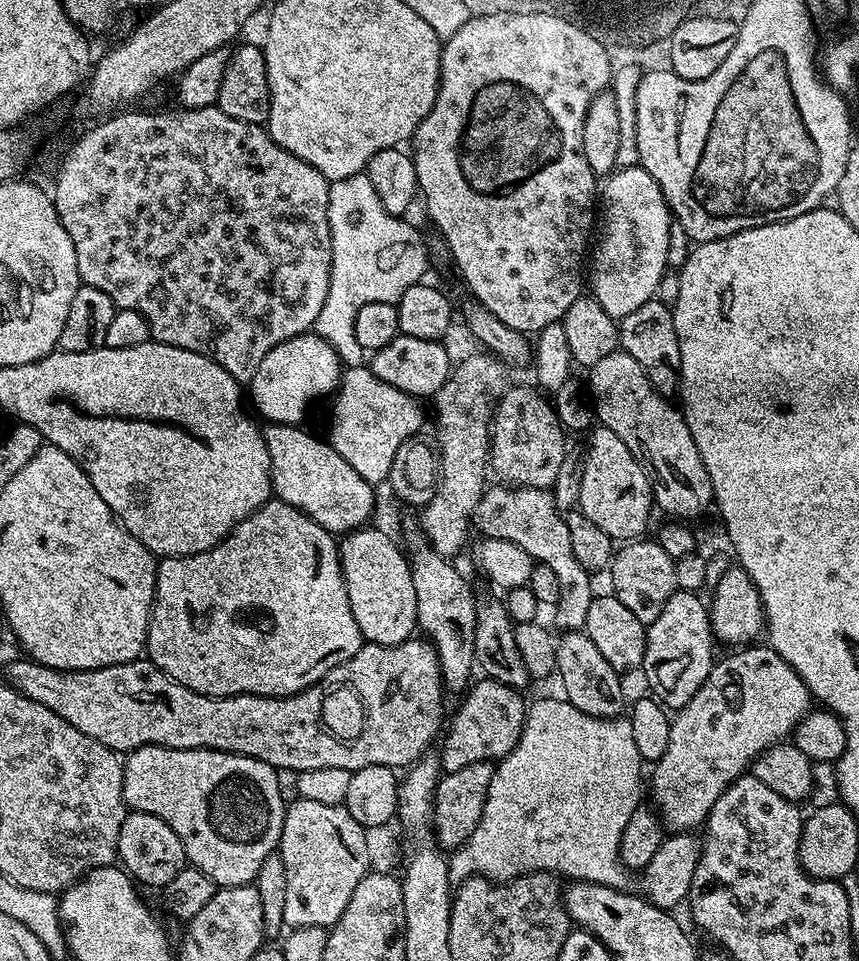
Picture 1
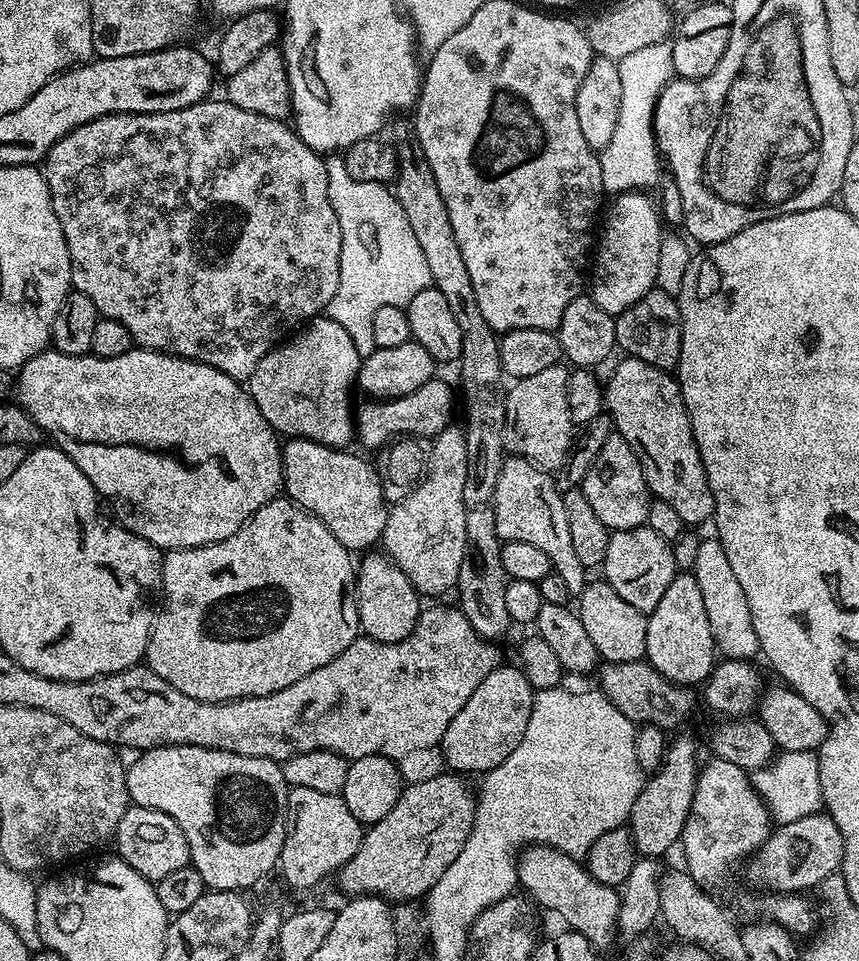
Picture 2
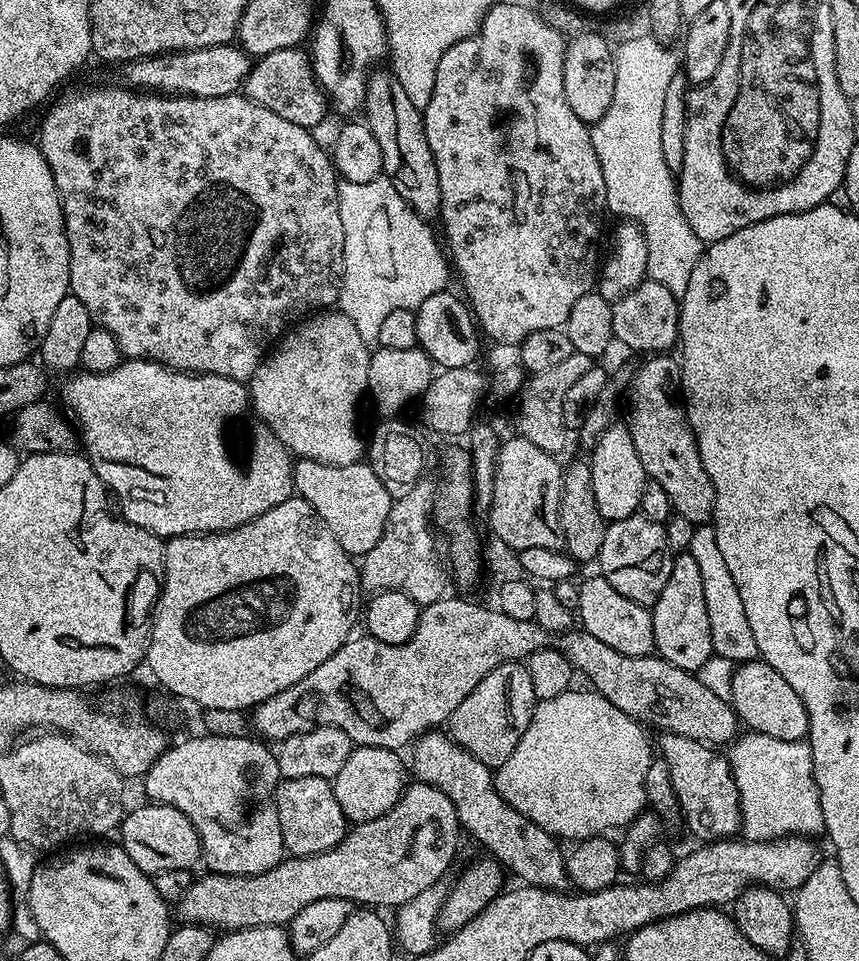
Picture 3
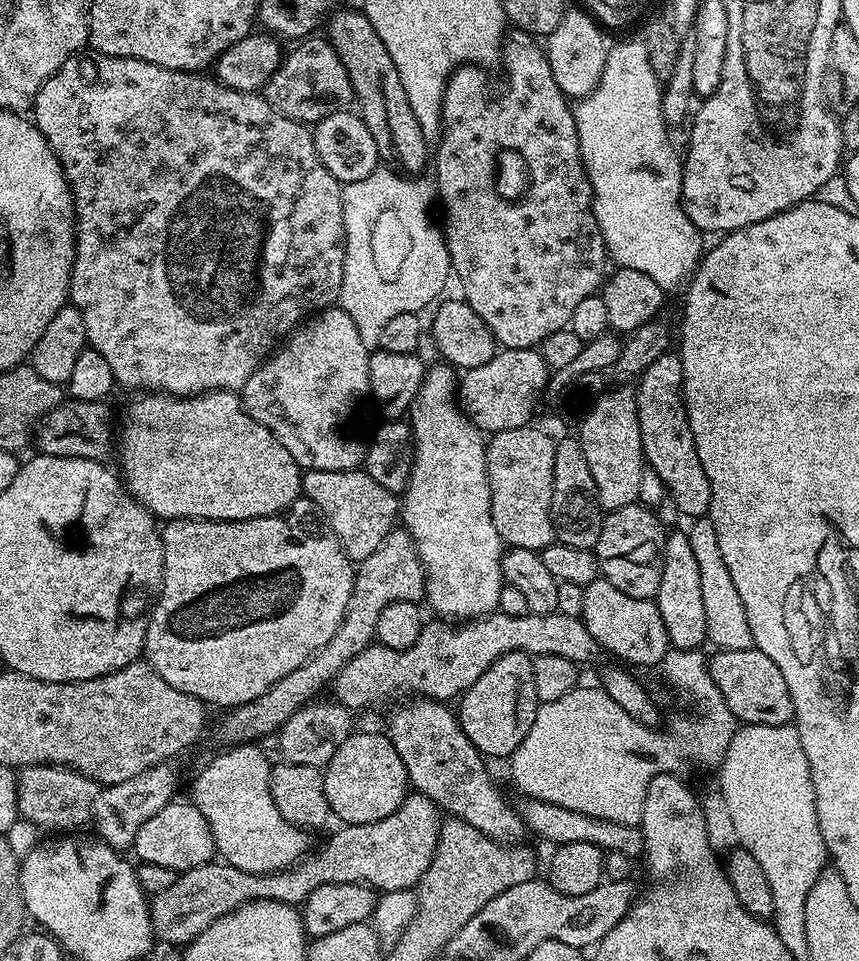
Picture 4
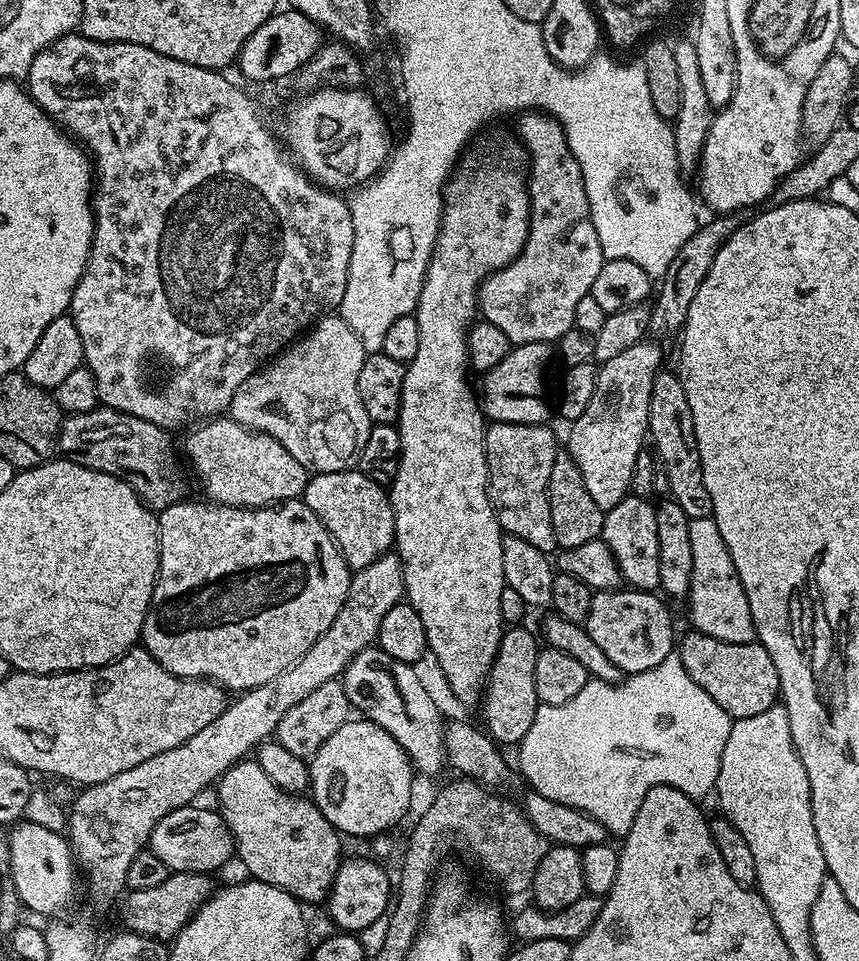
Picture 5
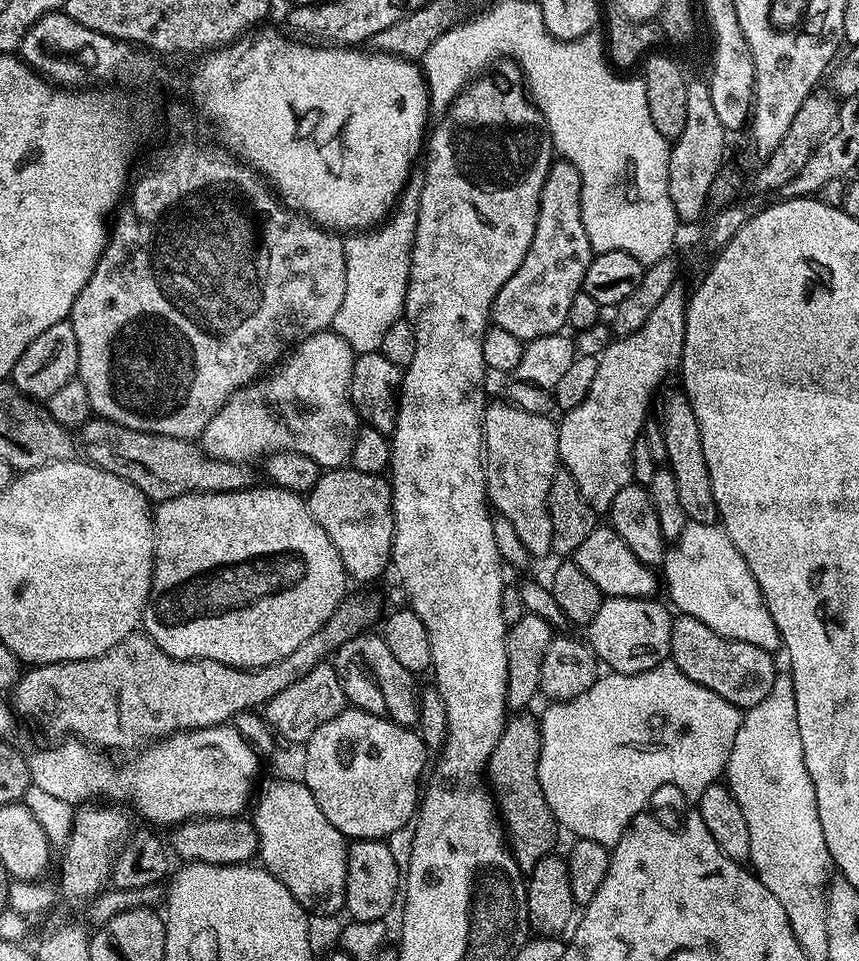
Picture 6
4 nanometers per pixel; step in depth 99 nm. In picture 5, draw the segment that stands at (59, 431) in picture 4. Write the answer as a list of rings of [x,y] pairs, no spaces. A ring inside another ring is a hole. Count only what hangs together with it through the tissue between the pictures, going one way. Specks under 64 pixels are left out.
[[[97,406],[89,412],[65,415],[60,421],[55,447],[65,460],[126,482],[149,509],[159,510],[179,504],[185,495],[184,484],[180,481],[180,464],[176,461],[178,448],[168,436],[171,436],[169,429],[154,426],[154,422]]]

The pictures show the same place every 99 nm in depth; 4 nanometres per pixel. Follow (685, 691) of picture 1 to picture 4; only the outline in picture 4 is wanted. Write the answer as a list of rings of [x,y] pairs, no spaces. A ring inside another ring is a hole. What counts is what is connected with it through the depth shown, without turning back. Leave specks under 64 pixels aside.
[[[669,531],[665,535],[664,554],[660,561],[662,578],[654,599],[658,614],[662,614],[662,626],[666,626],[669,645],[673,648],[700,648],[708,640],[706,610],[702,607],[702,577],[698,575],[698,562],[694,559],[687,531]]]

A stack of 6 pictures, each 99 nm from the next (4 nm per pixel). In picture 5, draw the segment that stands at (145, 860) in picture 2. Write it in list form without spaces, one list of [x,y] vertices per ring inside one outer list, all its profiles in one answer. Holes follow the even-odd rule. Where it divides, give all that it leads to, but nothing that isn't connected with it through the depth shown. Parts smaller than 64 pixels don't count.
[[[187,806],[174,809],[165,815],[149,836],[147,847],[173,872],[202,872],[216,874],[216,871],[236,856],[236,839],[230,826],[215,807],[196,808]]]

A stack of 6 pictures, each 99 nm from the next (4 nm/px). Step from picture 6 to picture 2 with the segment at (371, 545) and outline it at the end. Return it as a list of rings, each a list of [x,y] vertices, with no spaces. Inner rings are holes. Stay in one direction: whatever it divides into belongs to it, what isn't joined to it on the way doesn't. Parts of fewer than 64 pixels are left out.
[[[288,438],[283,441],[282,488],[287,499],[318,519],[353,553],[360,554],[371,544],[381,543],[389,505],[384,499],[380,473],[352,450],[331,448],[313,440]]]

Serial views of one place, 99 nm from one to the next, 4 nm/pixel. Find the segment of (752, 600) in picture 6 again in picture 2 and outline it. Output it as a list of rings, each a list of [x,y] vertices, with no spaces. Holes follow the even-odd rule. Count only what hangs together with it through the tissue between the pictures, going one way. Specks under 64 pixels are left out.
[[[701,539],[698,546],[698,558],[694,561],[691,573],[696,577],[698,590],[702,590],[702,603],[706,605],[706,618],[710,618],[710,634],[716,643],[717,653],[725,660],[751,661],[752,655],[760,652],[760,643],[758,634],[754,634],[754,618],[750,618],[750,602],[746,602],[746,594],[742,594],[742,586],[738,583],[730,561],[726,558],[726,550],[722,550],[719,540]]]

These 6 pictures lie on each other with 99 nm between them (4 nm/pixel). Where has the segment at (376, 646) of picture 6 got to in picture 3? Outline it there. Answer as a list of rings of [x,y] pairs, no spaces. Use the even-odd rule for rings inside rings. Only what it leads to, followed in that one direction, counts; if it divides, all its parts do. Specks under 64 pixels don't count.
[[[433,730],[424,733],[419,740],[411,745],[412,764],[410,760],[410,772],[412,772],[417,781],[422,784],[429,784],[438,790],[442,790],[442,794],[446,794],[446,798],[450,798],[450,802],[454,804],[454,810],[458,814],[458,822],[461,829],[465,833],[468,832],[485,848],[487,855],[495,860],[497,864],[503,866],[509,873],[512,872],[517,876],[517,881],[523,882],[525,885],[534,888],[550,888],[553,890],[564,890],[569,887],[568,871],[564,865],[566,856],[562,851],[561,845],[558,843],[557,837],[551,836],[546,830],[542,830],[534,822],[530,822],[522,814],[518,814],[518,810],[514,810],[514,806],[510,806],[503,798],[496,793],[496,782],[494,779],[493,769],[488,768],[482,762],[478,762],[478,758],[474,758],[472,754],[467,752],[461,744],[457,744],[447,731]]]

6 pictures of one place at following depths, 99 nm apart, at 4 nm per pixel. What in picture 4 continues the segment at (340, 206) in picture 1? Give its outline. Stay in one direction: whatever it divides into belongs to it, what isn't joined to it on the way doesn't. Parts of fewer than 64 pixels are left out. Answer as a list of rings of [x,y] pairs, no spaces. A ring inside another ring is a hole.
[[[377,166],[366,178],[349,180],[340,189],[344,219],[344,273],[339,307],[350,314],[362,342],[369,350],[380,347],[382,330],[397,314],[423,313],[423,308],[437,303],[440,291],[453,275],[452,257],[444,241],[441,225],[432,221],[432,208],[438,193],[433,181],[401,174],[388,166]]]

